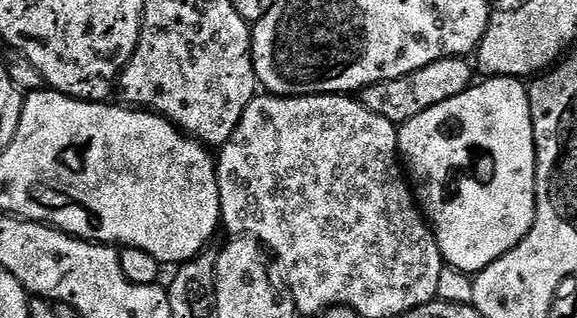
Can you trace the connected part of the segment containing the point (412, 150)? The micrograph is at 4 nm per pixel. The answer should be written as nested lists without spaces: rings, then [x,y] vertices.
[[[515,76],[481,79],[458,94],[458,98],[438,102],[438,106],[430,106],[418,118],[399,125],[396,137],[417,205],[430,221],[449,269],[475,274],[524,241],[536,217],[536,143],[523,79]]]

